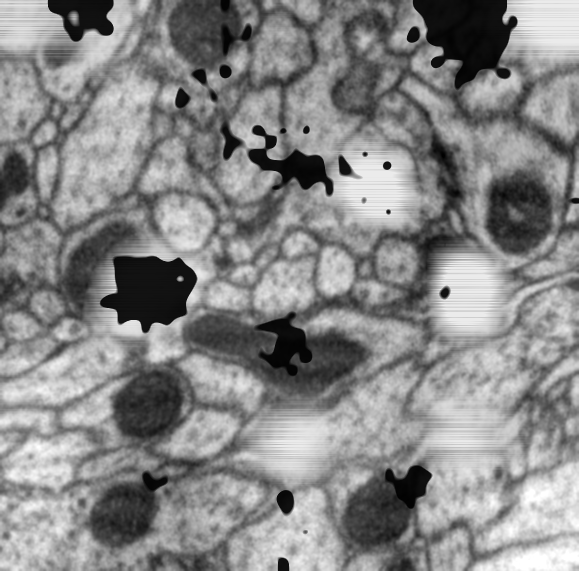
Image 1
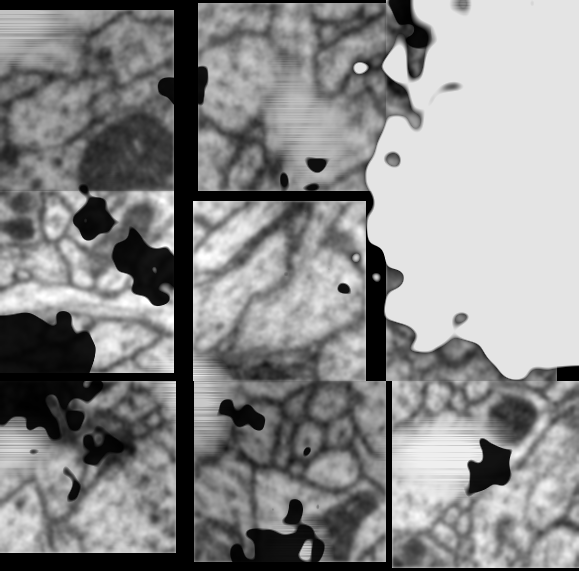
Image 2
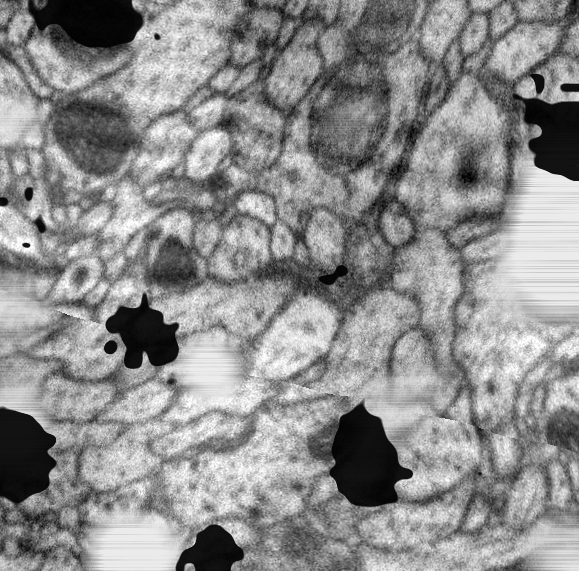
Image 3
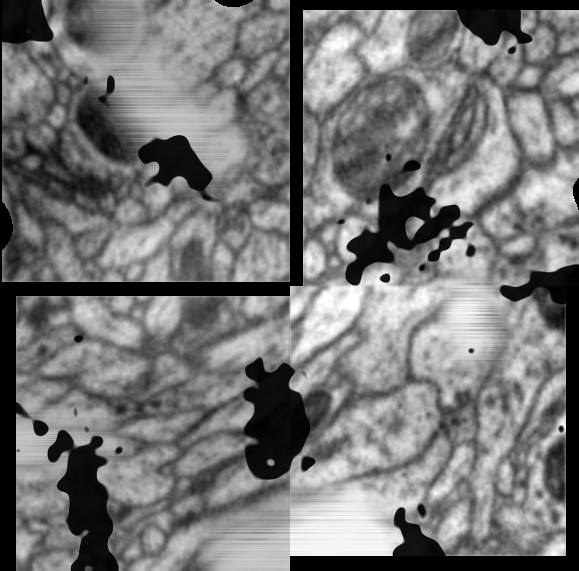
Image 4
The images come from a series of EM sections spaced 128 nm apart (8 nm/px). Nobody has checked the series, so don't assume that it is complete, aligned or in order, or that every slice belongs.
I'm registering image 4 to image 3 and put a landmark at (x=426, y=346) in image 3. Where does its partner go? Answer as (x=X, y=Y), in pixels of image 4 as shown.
(x=440, y=329)

